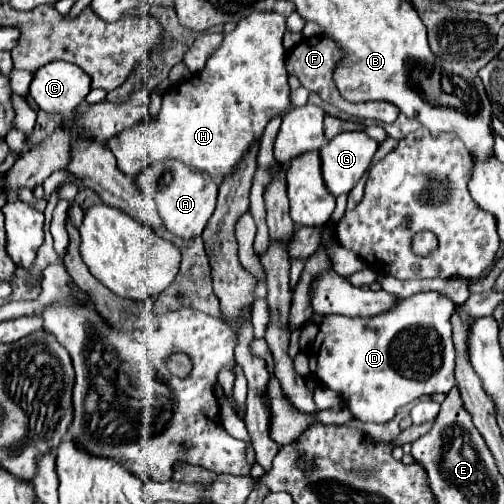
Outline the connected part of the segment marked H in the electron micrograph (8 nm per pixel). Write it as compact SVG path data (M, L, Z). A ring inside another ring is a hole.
M252 12L252 16L240 20L232 32L224 34L222 44L218 46L216 52L212 52L212 56L206 60L204 70L198 76L168 89L162 98L162 110L158 114L158 120L150 124L140 122L114 136L112 138L114 142L106 142L110 152L116 156L120 172L136 176L156 160L176 158L192 166L194 170L210 172L210 176L214 176L216 182L228 176L240 162L240 158L246 154L248 146L262 136L266 124L278 112L290 108L286 50L282 46L284 32L286 32L286 18L276 12Z

